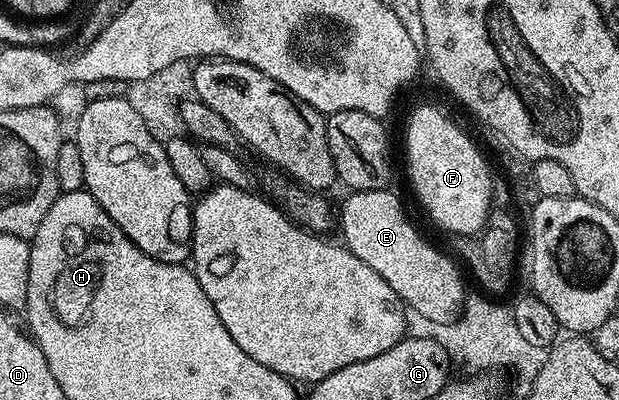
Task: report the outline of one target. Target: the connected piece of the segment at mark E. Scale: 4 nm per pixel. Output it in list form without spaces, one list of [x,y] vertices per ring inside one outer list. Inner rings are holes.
[[[387,187],[378,190],[349,191],[340,204],[340,228],[344,231],[343,243],[370,270],[378,270],[386,282],[390,282],[390,290],[398,294],[408,308],[413,308],[419,314],[426,315],[436,322],[450,323],[464,310],[466,289],[456,264],[444,252],[439,252],[428,240],[420,237],[420,232],[408,221],[400,200]]]

